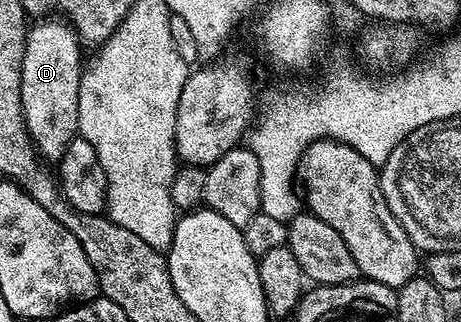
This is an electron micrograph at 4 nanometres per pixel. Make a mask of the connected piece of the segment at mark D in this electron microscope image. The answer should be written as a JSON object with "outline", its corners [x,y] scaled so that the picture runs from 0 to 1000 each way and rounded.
{"outline":[[[89,59],[80,81],[65,87],[54,106],[54,180],[50,183],[50,258],[46,261],[46,292],[50,295],[50,357],[59,382],[59,407],[67,419],[72,450],[80,460],[82,478],[100,503],[121,506],[132,497],[137,469],[145,469],[145,444],[154,444],[154,432],[169,425],[167,373],[171,370],[171,258],[176,255],[176,230],[180,224],[180,186],[176,189],[176,149],[180,130],[167,109],[167,93],[156,78],[139,62],[121,59],[124,65],[98,65],[106,59]]]}

